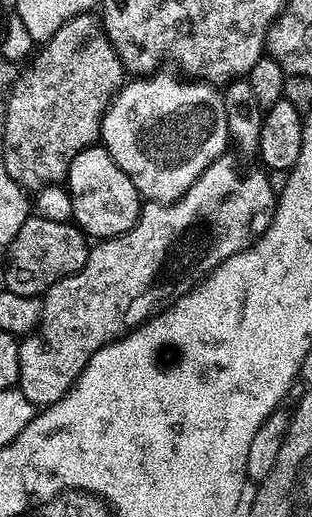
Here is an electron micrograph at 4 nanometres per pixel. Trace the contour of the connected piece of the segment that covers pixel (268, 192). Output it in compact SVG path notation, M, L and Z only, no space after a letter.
M227 152L215 160L198 177L196 184L188 188L186 195L175 202L143 201L138 223L128 233L91 245L84 268L52 284L52 288L41 295L42 318L38 321L38 329L25 335L18 348L20 376L17 389L35 408L45 408L64 397L100 348L130 333L159 308L169 306L173 298L184 296L220 263L228 260L228 256L247 250L265 232L276 205L275 187L271 186L265 173L241 174L233 157L233 153Z

